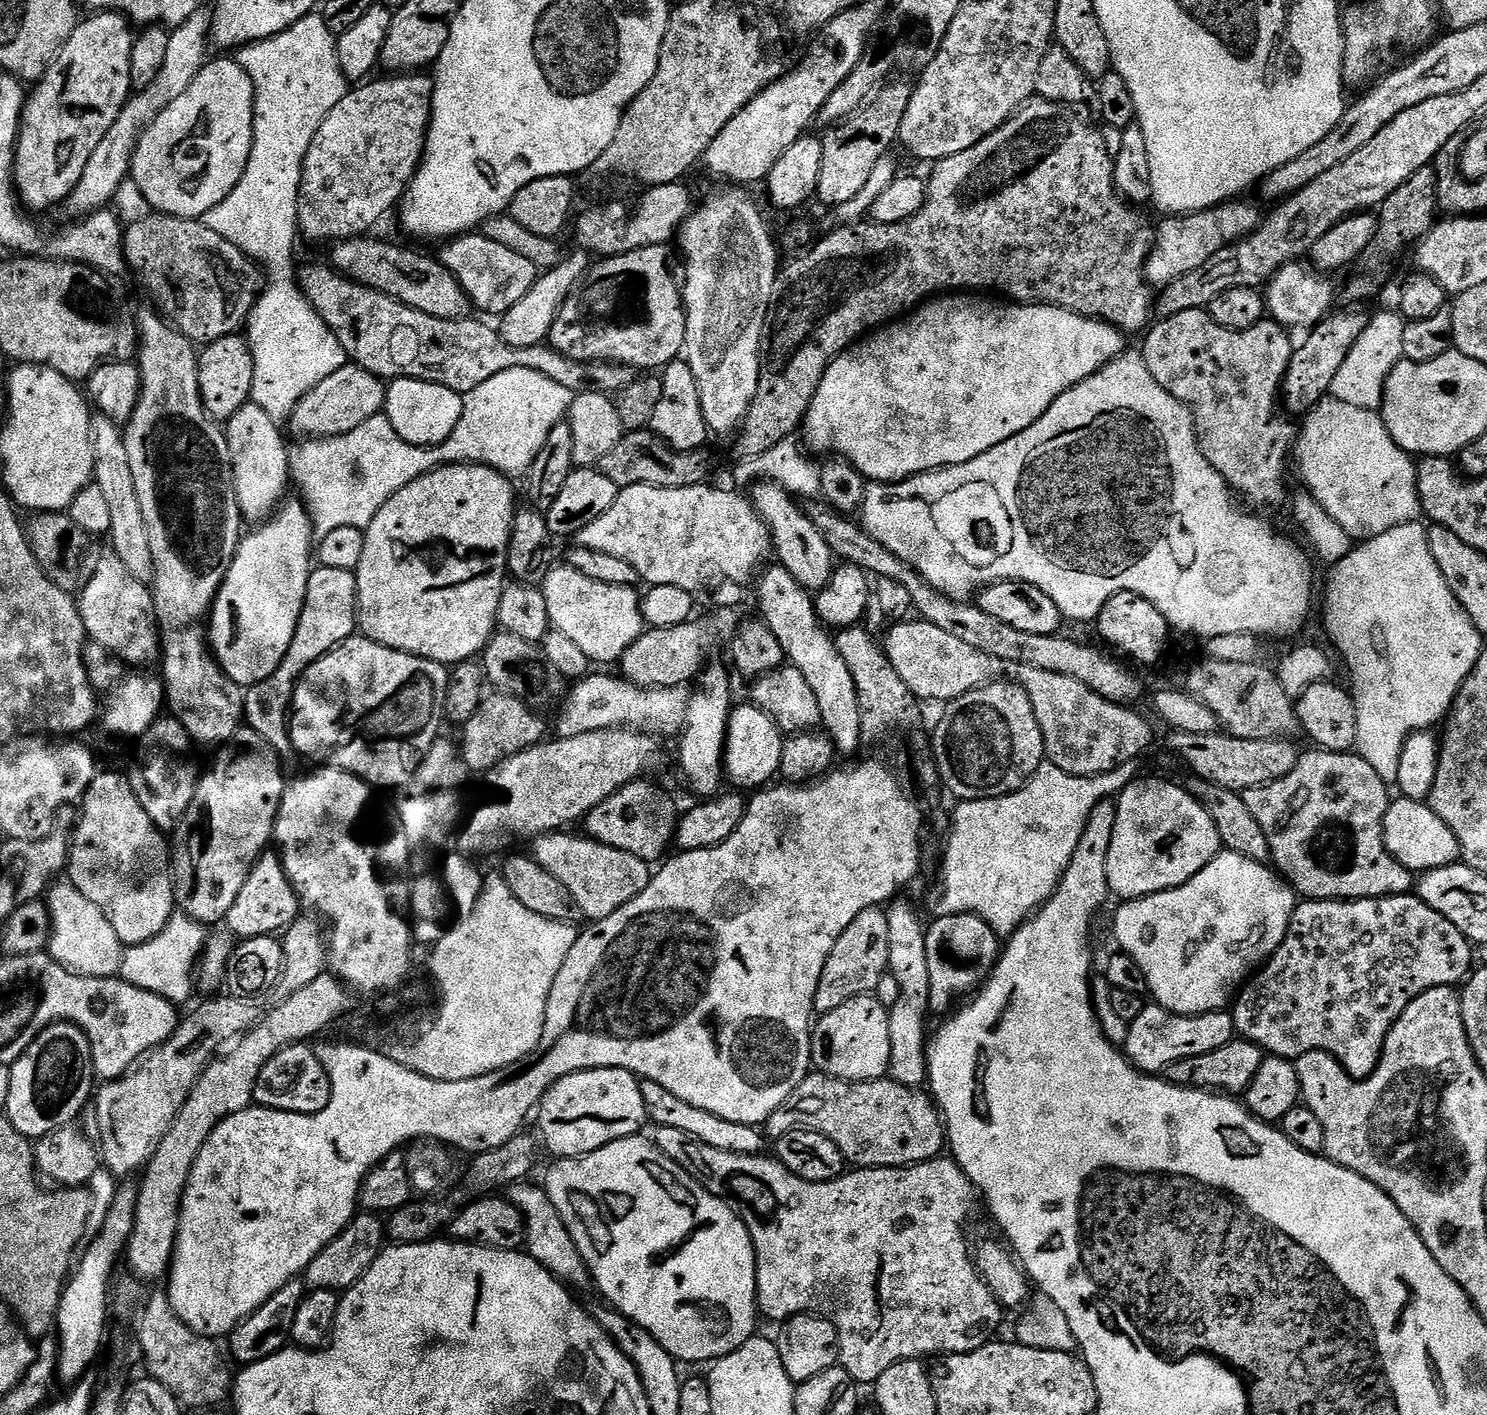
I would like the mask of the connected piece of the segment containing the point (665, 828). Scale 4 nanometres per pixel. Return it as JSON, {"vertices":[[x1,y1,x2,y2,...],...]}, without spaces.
{"vertices":[[644,778,635,780,599,804,584,817,583,831,600,844,634,853,639,860,663,861,669,855,668,847,671,849,676,839,678,811,675,802,658,785,648,782]]}

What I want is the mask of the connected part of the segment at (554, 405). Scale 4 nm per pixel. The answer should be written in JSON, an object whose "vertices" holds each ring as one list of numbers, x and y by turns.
{"vertices":[[514,367,496,374,463,395,463,410,456,428,447,440,437,446,424,447,406,443,384,414,372,417,344,435,308,438,299,443,302,444,299,447,291,445,288,451,290,473,295,485,297,482,306,496,304,504,312,518,313,537,319,541,341,526,368,528,378,510,398,490,440,466,475,463,490,466,510,478,525,475,552,428,567,417,575,395,566,386,536,370]]}

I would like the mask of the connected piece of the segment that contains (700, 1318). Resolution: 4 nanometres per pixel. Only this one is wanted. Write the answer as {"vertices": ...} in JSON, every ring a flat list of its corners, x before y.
{"vertices":[[644,1134,627,1136,610,1142,585,1156,560,1158,555,1163,556,1165,549,1170,548,1177,542,1180,542,1187,548,1193,550,1202,554,1202,558,1214,562,1214,565,1224,569,1226,581,1224,584,1227,584,1232,588,1235,593,1250,596,1251,593,1256,590,1256,590,1274,593,1283,598,1284,599,1290,606,1298,604,1300,612,1308,648,1331,677,1362,684,1364,685,1362,700,1364,703,1360,708,1360,707,1362,721,1360,726,1354,738,1350,738,1346,746,1343,751,1336,757,1335,756,1251,752,1245,748,1227,744,1225,743,1215,729,1201,706,1191,685,1168,678,1166,678,1162,674,1162,656,1145,655,1139,648,1137,647,1140]]}

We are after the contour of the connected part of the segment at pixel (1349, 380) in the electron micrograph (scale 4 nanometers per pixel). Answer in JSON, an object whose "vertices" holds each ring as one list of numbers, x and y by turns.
{"vertices":[[1399,311,1380,312,1369,319,1366,330,1354,342,1354,350,1346,354,1346,362,1334,377,1331,399,1350,402,1350,406,1359,408,1379,409,1380,401,1384,398,1384,383,1394,366,1404,359,1402,354,1402,330,1406,321]]}

